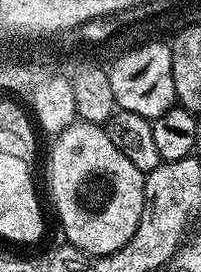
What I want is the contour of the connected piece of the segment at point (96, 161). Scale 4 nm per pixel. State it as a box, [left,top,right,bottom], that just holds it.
[48,121,145,255]

